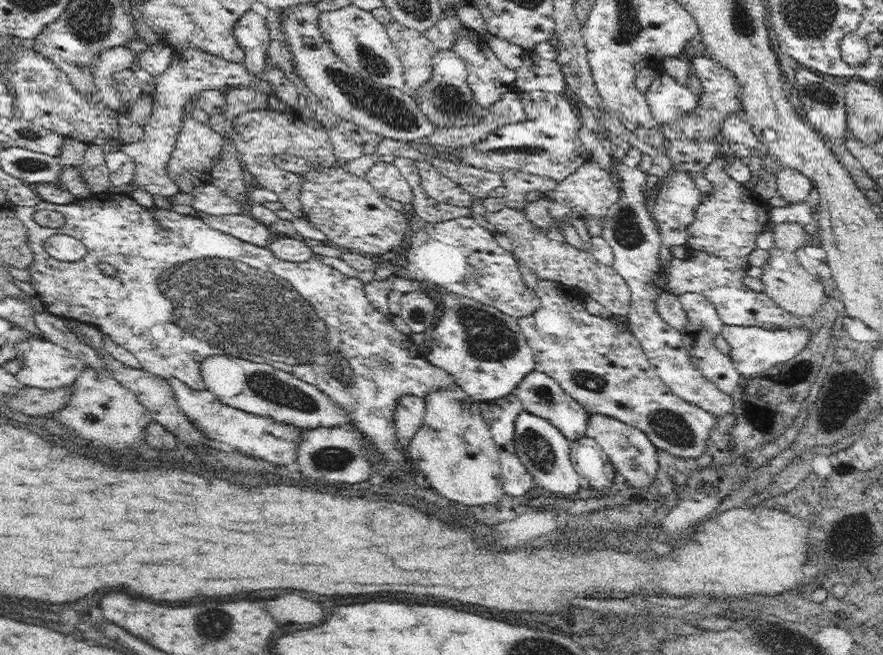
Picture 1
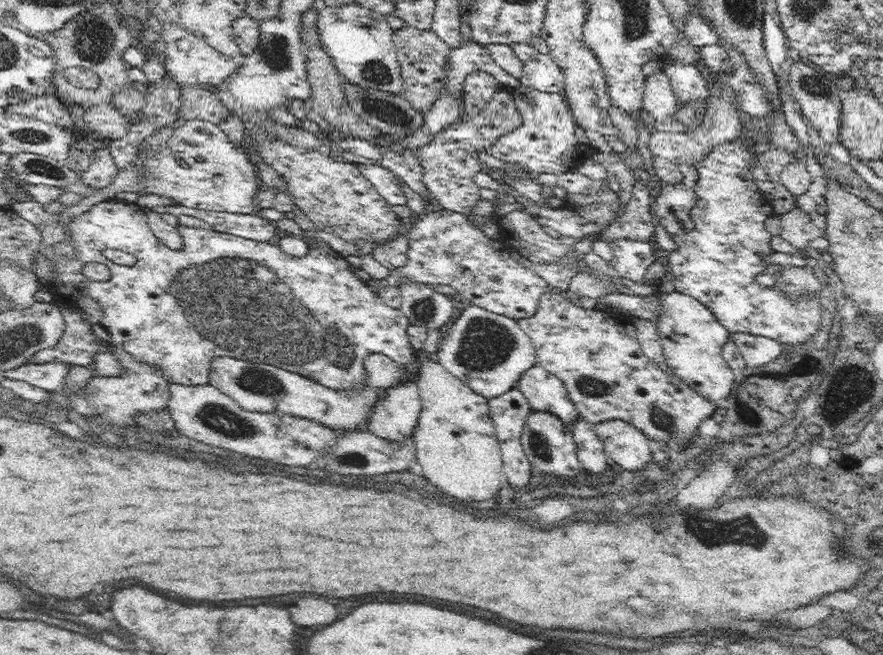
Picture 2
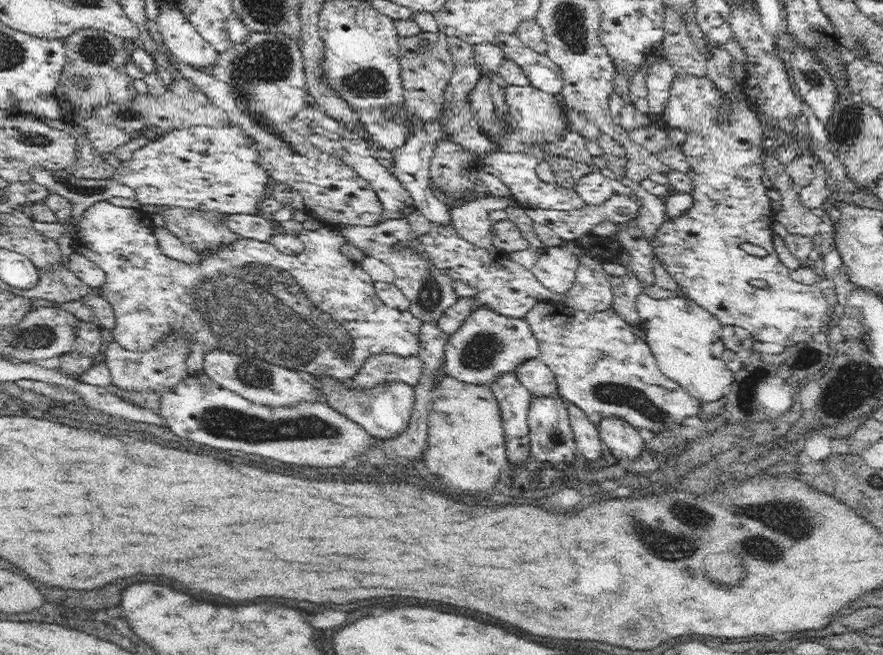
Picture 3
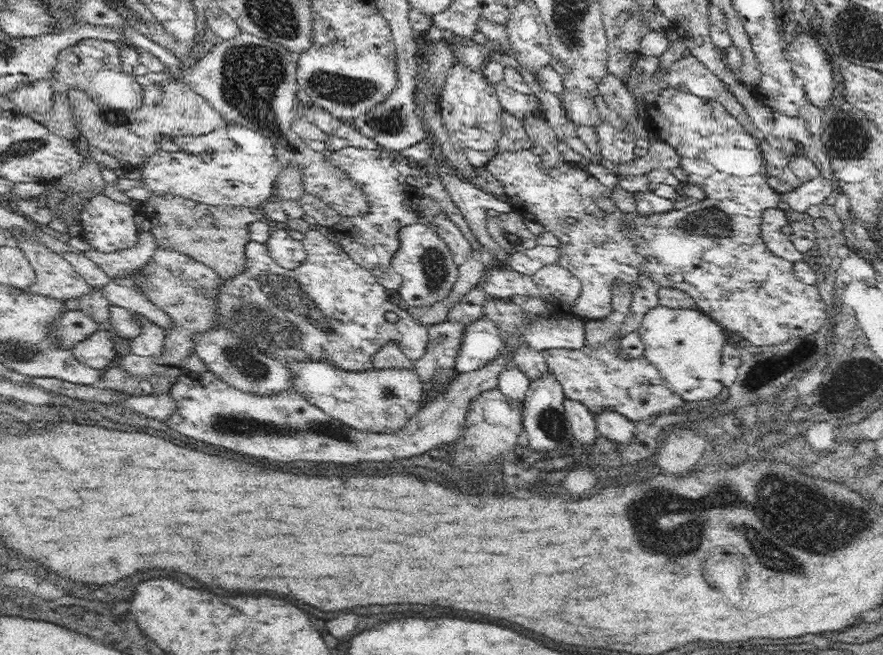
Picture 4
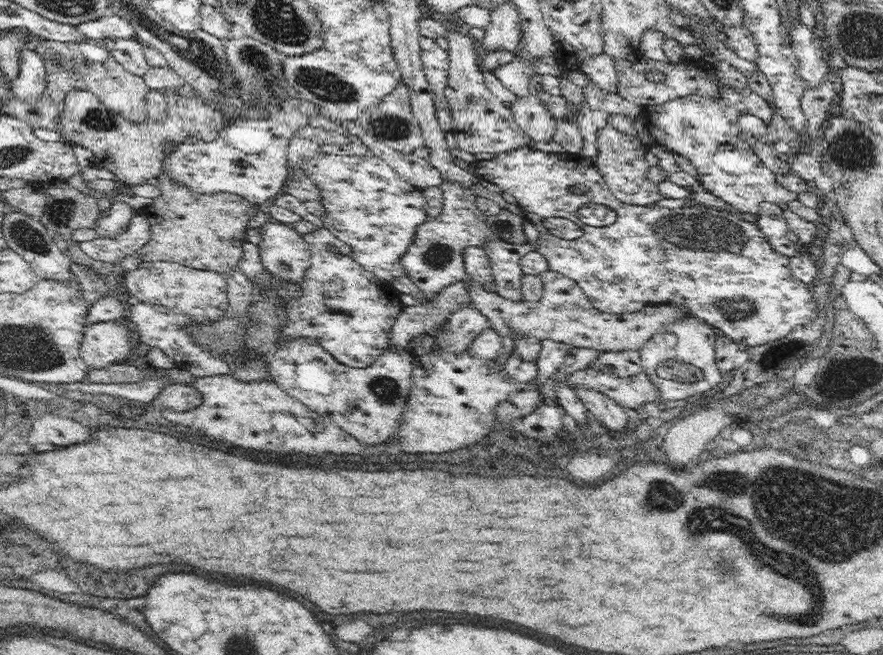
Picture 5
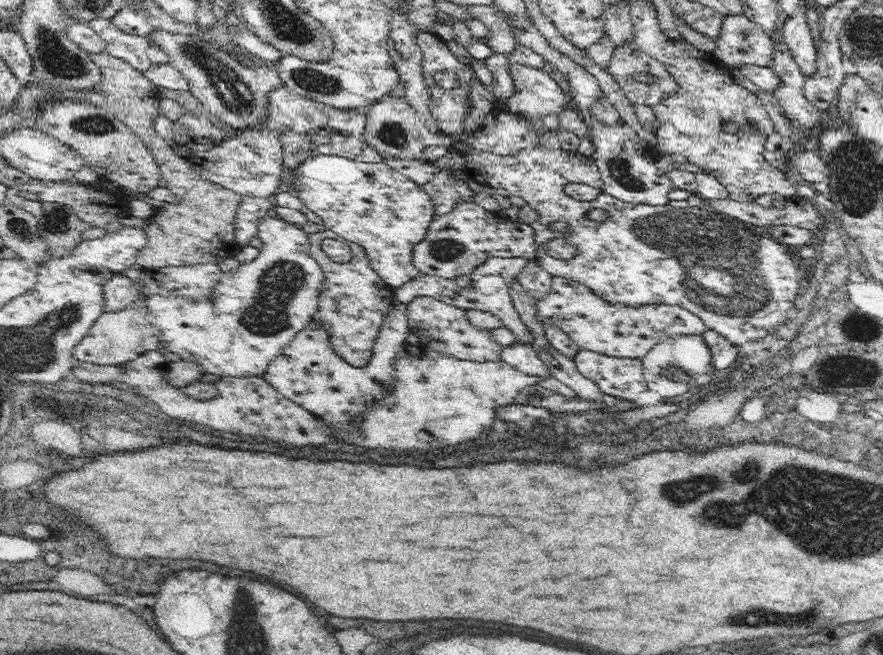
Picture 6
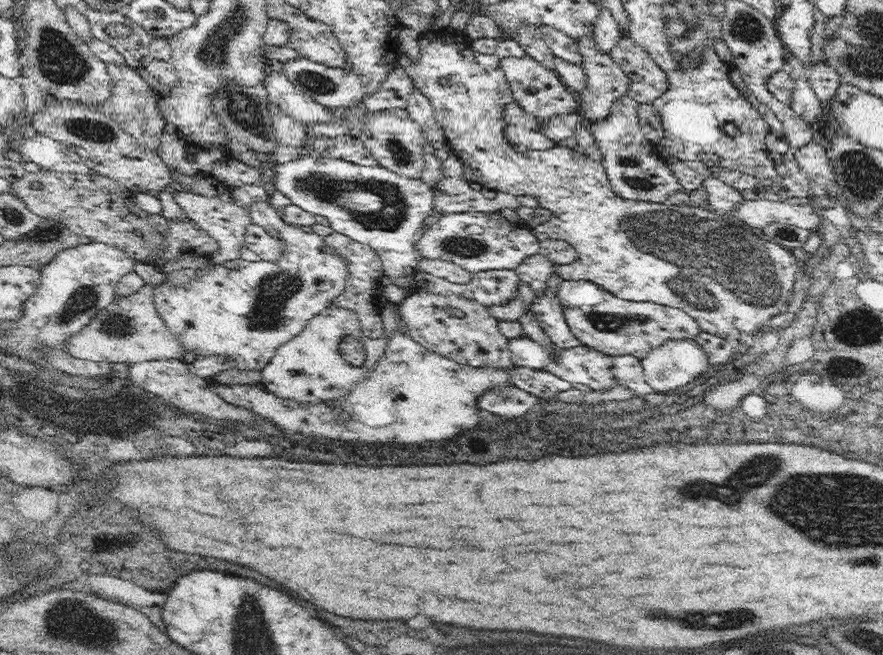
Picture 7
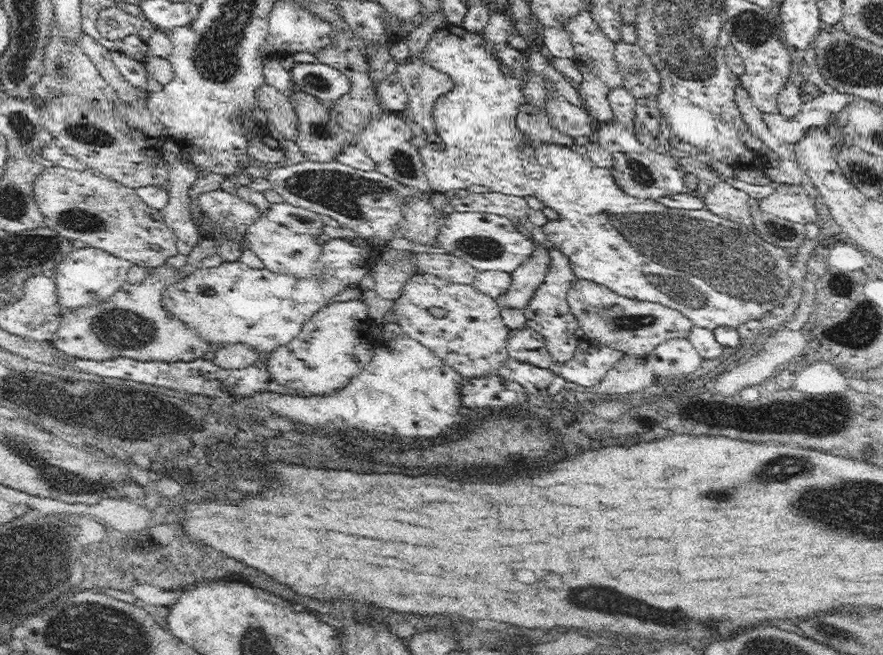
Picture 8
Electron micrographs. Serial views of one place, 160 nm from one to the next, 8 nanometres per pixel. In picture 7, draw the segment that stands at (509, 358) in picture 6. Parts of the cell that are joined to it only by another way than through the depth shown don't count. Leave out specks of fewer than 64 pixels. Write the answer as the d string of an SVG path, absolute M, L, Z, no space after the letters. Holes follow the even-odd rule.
M525 333L522 336L509 339L509 349L513 365L547 370L574 386L583 386L586 390L610 388L612 382L619 380L632 388L636 395L654 392L652 386L644 378L641 360L630 354L606 354L583 344L574 346L574 348L562 348L550 342L540 344Z

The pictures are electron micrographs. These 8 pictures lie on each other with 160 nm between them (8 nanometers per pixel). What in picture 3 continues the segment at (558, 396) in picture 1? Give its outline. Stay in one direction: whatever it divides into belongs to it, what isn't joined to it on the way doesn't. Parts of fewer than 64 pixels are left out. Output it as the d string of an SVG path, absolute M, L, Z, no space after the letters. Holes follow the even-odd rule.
M538 356L527 359L523 364L518 364L514 373L532 394L557 392L557 384L552 371Z

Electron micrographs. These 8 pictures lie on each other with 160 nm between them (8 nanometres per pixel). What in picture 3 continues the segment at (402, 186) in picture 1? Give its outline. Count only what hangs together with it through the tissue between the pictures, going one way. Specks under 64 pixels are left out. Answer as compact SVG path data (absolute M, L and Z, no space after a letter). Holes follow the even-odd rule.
M344 139L341 141L341 144L346 152L342 154L340 160L370 183L370 187L376 193L376 198L380 201L380 218L372 224L374 227L381 225L383 222L406 219L408 214L418 209L412 195L407 191L407 188L404 188L400 179L394 176L392 170L385 168L378 162L375 152L378 147L373 142L369 139L359 143L350 139Z

